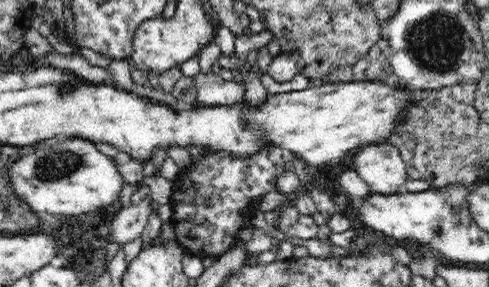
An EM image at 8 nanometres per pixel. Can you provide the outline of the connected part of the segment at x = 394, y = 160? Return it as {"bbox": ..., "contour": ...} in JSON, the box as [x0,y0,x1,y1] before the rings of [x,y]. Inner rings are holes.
{"bbox":[353,144,408,194],"contour":[[[393,144],[366,146],[357,151],[353,158],[353,170],[371,188],[373,193],[397,194],[405,191],[408,180],[406,164],[401,159],[399,150]]]}

